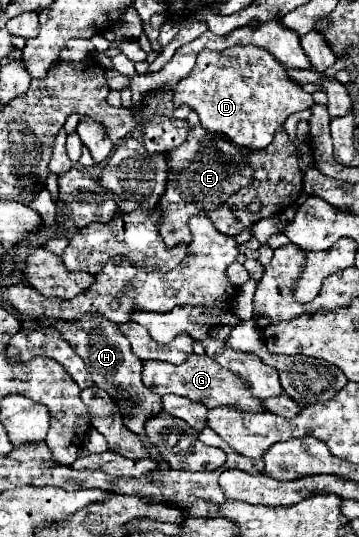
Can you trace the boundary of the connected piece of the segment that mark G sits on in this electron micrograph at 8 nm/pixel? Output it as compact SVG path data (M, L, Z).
M192 353L192 357L188 357L188 361L182 365L170 365L170 363L162 363L162 361L148 360L144 363L142 381L150 391L154 391L158 395L172 393L178 397L186 397L190 401L198 401L198 403L206 405L208 409L214 409L220 405L234 405L234 409L244 409L246 413L264 411L260 405L260 399L252 397L250 389L238 376L216 361L212 361L208 355Z

